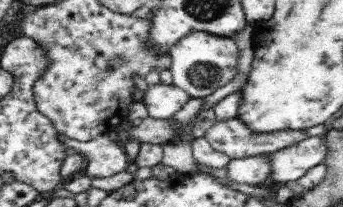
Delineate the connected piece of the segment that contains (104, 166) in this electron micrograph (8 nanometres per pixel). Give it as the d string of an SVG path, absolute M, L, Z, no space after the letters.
M110 134L98 135L92 141L78 141L60 135L57 137L66 148L74 148L87 157L86 176L92 179L112 177L120 171L126 171L130 161L126 156L128 148L121 142L110 138Z

